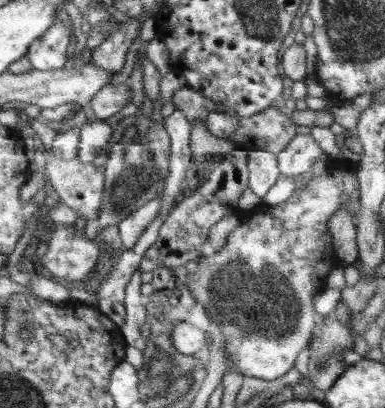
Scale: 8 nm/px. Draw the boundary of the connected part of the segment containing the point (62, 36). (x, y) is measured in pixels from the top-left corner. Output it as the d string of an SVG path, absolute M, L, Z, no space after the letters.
M55 19L41 36L31 42L26 56L35 70L64 69L72 26Z

